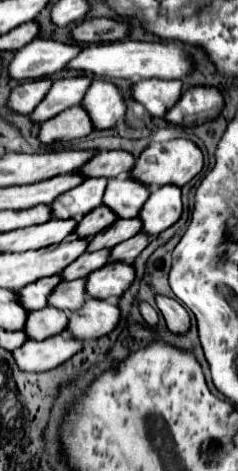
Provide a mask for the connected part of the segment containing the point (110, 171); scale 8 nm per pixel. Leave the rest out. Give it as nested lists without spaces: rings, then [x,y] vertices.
[[[114,149],[114,151],[100,151],[96,157],[90,159],[84,167],[78,171],[86,171],[88,177],[116,177],[120,173],[126,173],[134,167],[136,157],[130,151]]]

